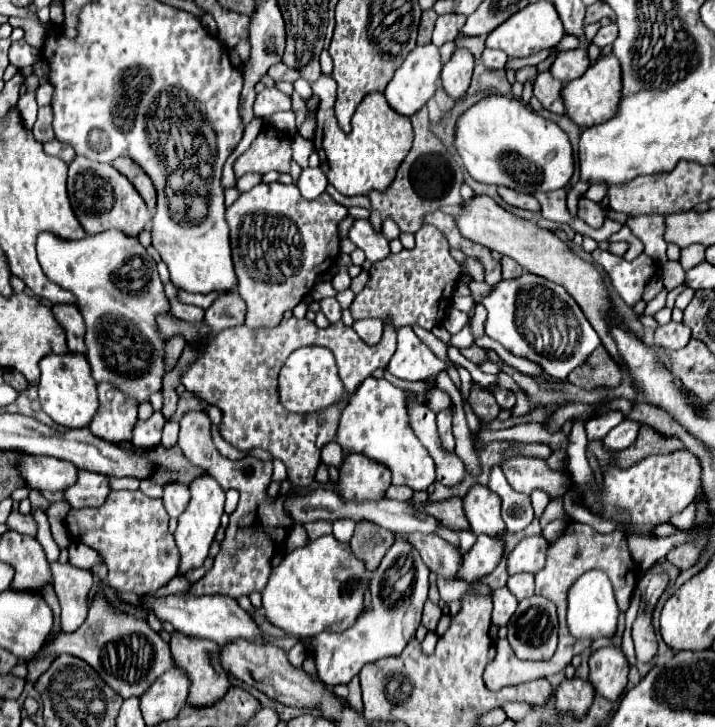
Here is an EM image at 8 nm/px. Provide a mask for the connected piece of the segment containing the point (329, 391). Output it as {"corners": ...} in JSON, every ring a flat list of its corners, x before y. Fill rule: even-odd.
{"corners":[[305,346,301,350,295,350,283,364,279,372,279,394,281,404,295,414,309,414,319,412,337,402,343,394,341,380,337,376,337,368,333,362,331,350,319,348,319,346]]}

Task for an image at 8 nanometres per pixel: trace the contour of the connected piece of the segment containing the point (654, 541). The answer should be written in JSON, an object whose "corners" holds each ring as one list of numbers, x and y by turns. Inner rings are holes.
{"corners":[[693,530,675,532,675,534,667,536,667,538,651,538,651,536,641,536,641,534,631,534,627,538,627,542,629,542,629,550,631,550,633,560,643,570,649,570,649,566,653,566,655,562,659,562,661,558,667,556,671,546,689,540,693,534,695,534]]}

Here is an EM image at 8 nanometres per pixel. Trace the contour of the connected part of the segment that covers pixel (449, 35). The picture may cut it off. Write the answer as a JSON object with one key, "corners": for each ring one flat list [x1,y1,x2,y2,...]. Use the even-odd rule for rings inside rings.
{"corners":[[443,14,437,18,435,30,433,30,433,44,443,46,445,42,451,42,457,38,457,30,465,24,465,16,461,14]]}

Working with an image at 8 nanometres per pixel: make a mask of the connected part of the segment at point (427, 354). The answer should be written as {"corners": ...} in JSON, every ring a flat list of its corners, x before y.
{"corners":[[409,326,397,330,397,350,387,366,387,370,407,382,435,378,439,372,447,370,449,365,458,368,457,363,447,363,439,360]]}

